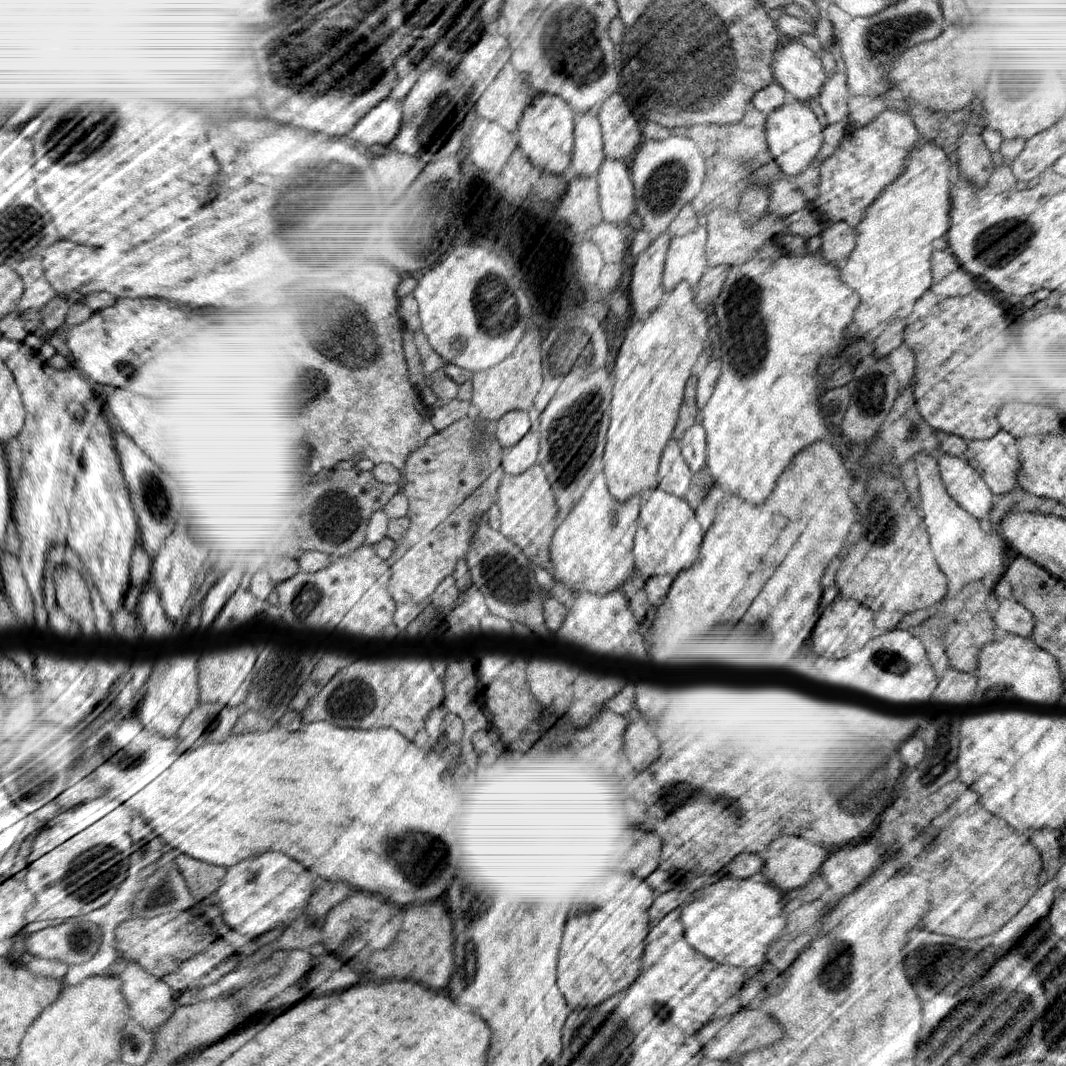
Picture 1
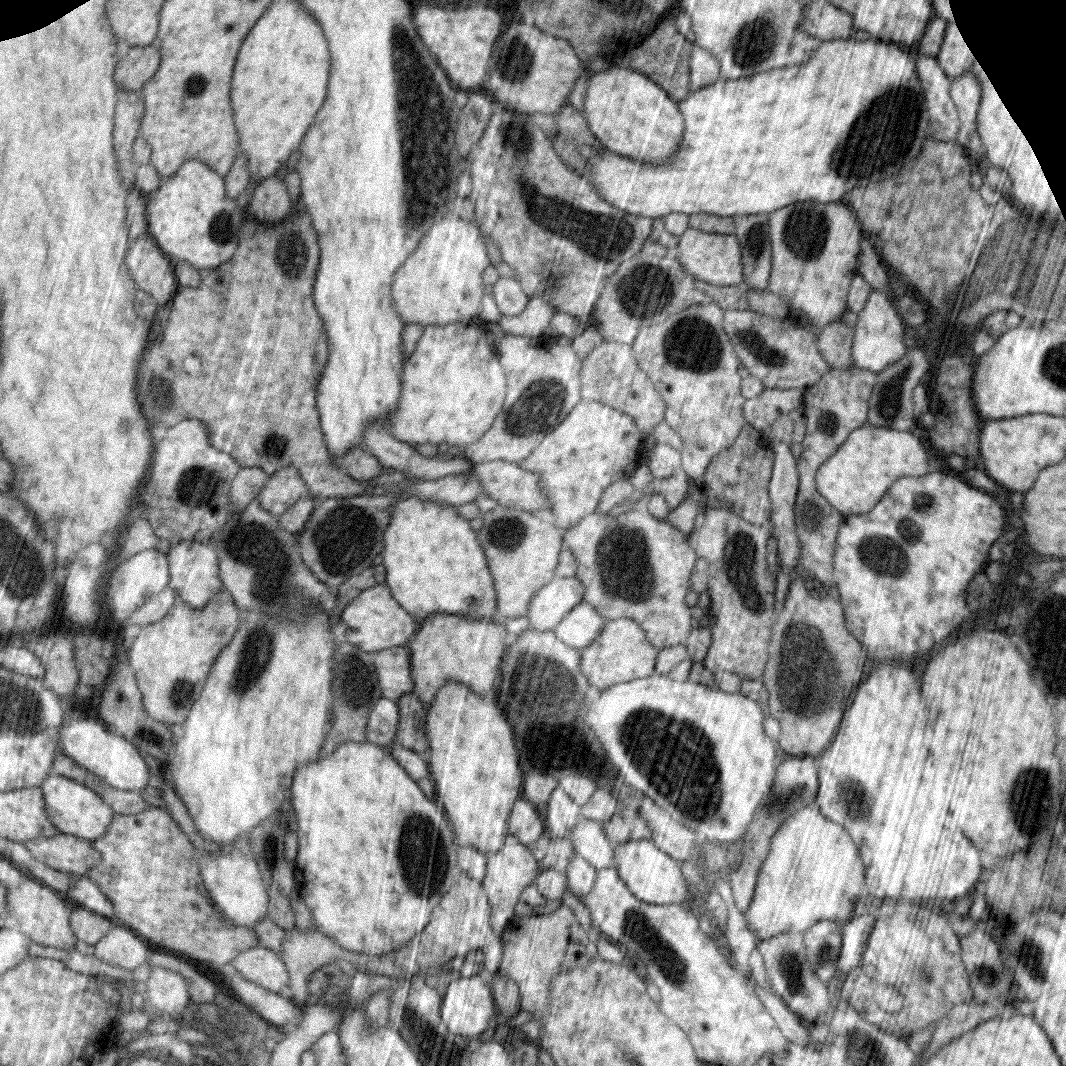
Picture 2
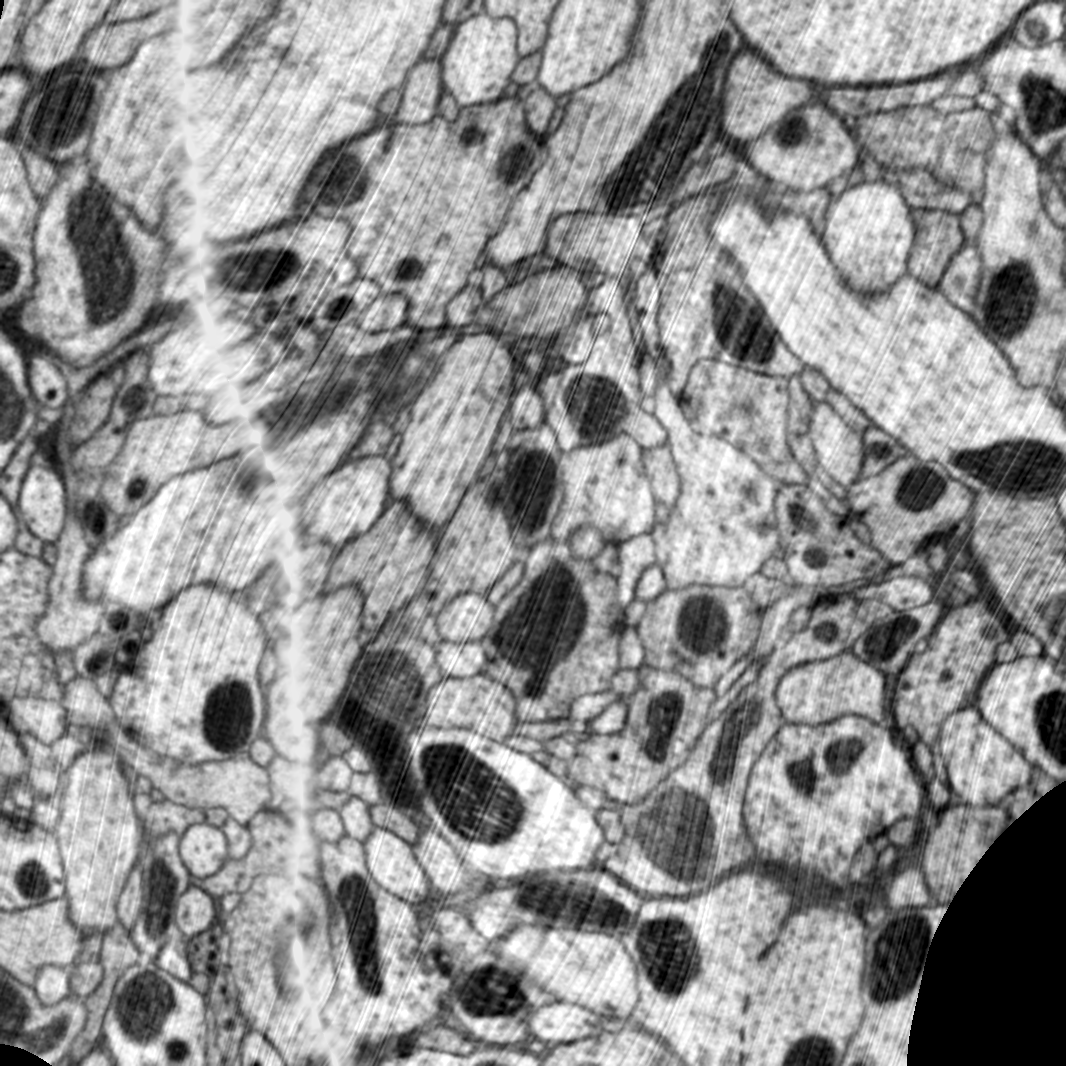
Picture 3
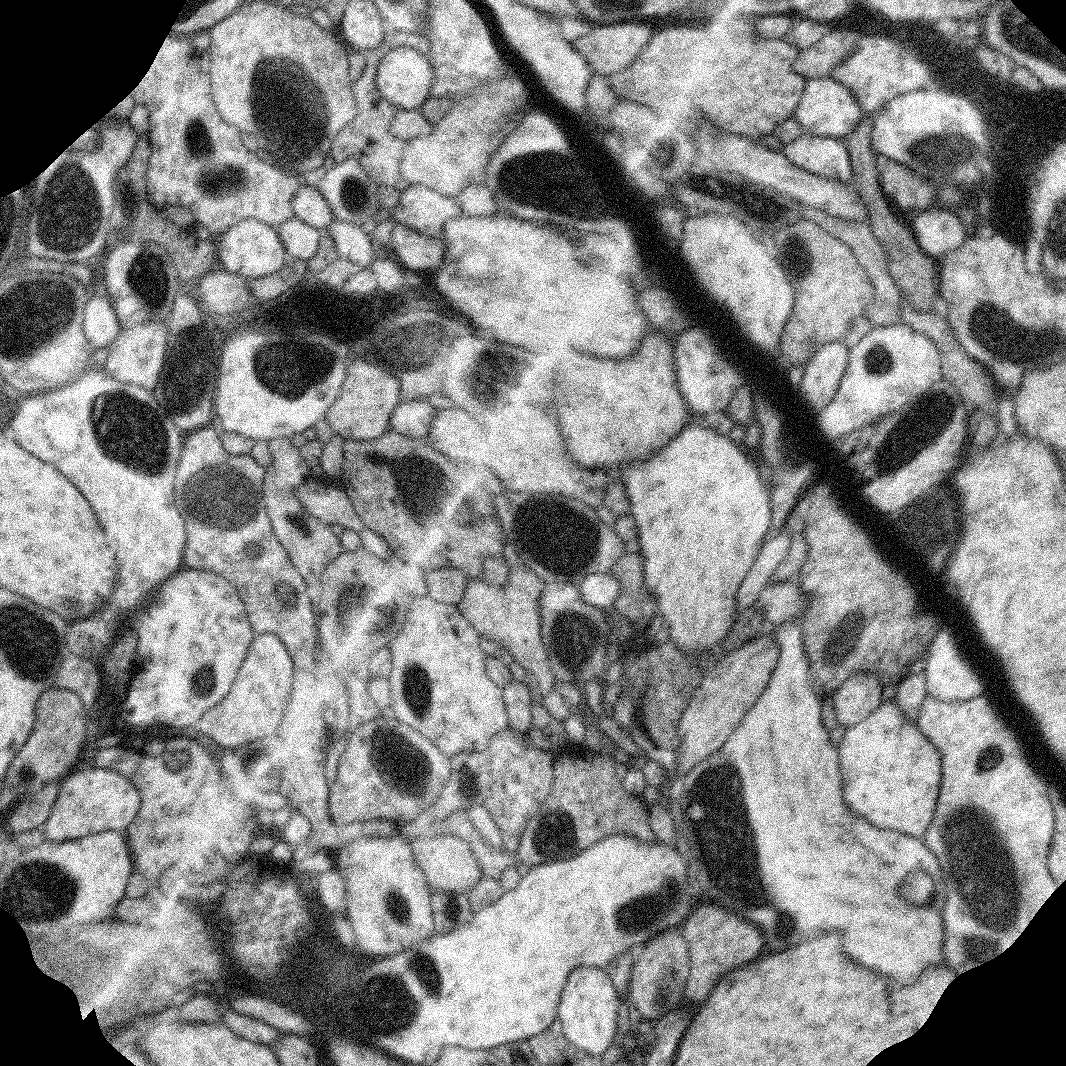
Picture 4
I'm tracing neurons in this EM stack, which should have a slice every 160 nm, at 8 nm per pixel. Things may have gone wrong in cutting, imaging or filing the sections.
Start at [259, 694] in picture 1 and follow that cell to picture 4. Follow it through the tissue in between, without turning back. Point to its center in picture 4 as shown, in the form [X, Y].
[492, 863]

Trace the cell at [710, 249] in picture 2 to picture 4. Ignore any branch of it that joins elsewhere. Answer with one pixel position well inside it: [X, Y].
[450, 863]

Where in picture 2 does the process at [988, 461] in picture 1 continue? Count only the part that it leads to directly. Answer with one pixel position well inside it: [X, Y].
[74, 809]

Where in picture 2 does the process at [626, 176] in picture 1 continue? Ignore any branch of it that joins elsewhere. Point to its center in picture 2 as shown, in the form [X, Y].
[562, 815]

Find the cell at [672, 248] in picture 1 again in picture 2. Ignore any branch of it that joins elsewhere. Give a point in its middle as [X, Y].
[508, 871]

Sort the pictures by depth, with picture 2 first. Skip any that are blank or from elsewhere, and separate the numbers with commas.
2, 3, 4, 1

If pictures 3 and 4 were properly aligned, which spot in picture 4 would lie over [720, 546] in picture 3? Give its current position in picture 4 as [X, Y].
[422, 662]

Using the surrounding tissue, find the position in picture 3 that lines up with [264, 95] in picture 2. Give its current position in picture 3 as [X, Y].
[591, 16]

